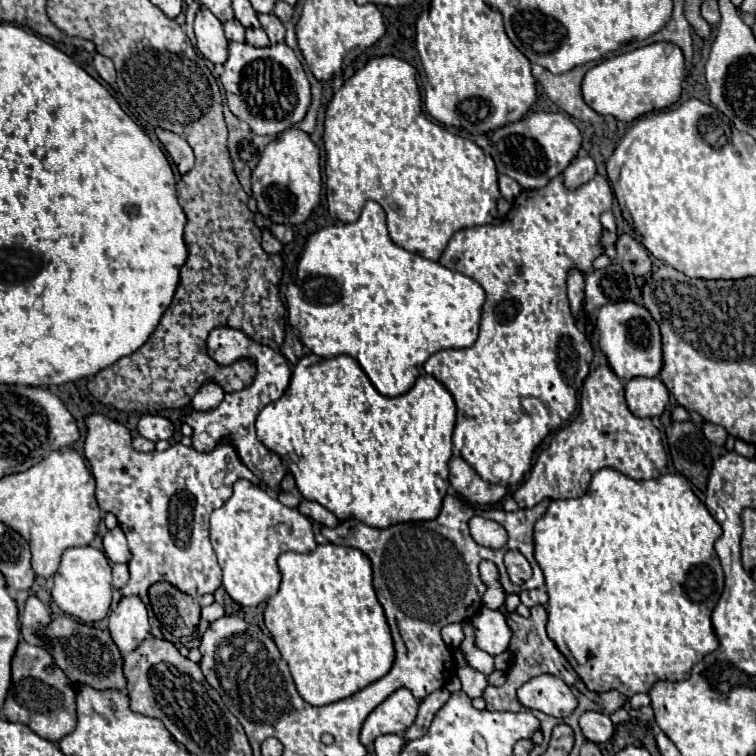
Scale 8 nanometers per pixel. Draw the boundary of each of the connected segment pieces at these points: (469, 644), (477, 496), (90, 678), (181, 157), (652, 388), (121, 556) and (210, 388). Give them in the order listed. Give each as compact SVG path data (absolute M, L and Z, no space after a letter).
M464 620L462 622L462 628L464 628L464 642L462 642L462 650L466 654L466 660L468 660L468 666L476 668L478 672L484 672L486 676L490 676L494 672L494 658L488 656L486 652L478 650L474 646L474 628L472 628L472 622L470 620Z
M452 456L452 460L448 462L448 470L450 470L448 480L452 488L472 504L490 506L506 496L504 484L490 484L482 480L460 456Z
M66 614L54 616L50 626L44 630L54 642L54 660L56 666L74 682L74 684L90 684L94 688L114 688L126 692L126 680L122 674L122 652L114 644L108 630L100 630L94 626L86 626Z
M156 128L156 134L158 134L158 140L164 144L164 148L168 150L178 172L180 174L190 172L194 168L194 152L188 146L188 142L184 138L176 136L174 132L168 132L168 130L162 130L162 128Z
M632 378L626 382L626 404L638 418L660 416L668 398L670 394L660 378Z
M116 526L104 534L104 550L106 550L106 556L110 562L128 562L130 560L128 542L126 542L126 536L120 526Z
M206 382L198 392L196 392L196 396L192 398L192 408L196 410L196 412L206 412L206 410L212 410L212 408L216 408L220 402L222 402L222 398L224 398L224 390L218 386L218 384L214 384L214 382Z

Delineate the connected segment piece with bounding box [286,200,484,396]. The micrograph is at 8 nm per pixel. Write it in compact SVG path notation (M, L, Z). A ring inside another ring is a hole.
M368 200L366 206L364 206L364 210L362 210L362 214L360 214L360 218L356 222L334 224L334 226L318 230L316 234L312 234L308 238L308 242L304 246L302 260L298 262L296 282L288 286L286 300L288 300L288 320L290 320L290 324L294 328L300 330L300 340L302 340L304 346L308 346L316 356L322 356L322 358L334 358L334 356L340 356L340 354L352 356L354 360L358 360L358 364L368 374L368 378L372 380L372 384L376 386L376 390L380 394L384 394L384 396L400 396L400 394L408 392L414 386L416 378L422 374L424 362L434 352L448 350L448 348L460 350L460 348L468 348L468 346L472 346L476 342L476 338L478 338L478 326L480 326L480 316L482 316L482 306L484 306L484 290L470 276L464 276L464 274L460 274L456 270L450 270L450 268L442 266L440 262L422 258L420 254L412 254L412 252L396 246L390 240L388 230L386 230L386 212L382 210L382 206L378 202Z

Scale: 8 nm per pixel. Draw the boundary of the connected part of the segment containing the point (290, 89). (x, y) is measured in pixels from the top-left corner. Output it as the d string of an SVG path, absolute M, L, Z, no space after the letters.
M230 42L230 54L224 68L220 82L226 92L228 108L236 118L248 122L258 136L280 134L306 116L310 106L310 82L302 62L284 42L266 48Z

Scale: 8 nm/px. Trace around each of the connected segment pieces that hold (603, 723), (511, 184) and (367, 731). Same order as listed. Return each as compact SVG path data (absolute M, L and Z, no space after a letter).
M584 712L580 716L580 728L582 728L584 736L596 744L608 742L614 734L614 724L612 724L610 716L606 716L602 712Z
M500 176L498 178L498 184L500 184L500 192L502 192L502 196L508 200L508 202L514 202L514 198L520 194L520 184L516 184L516 180L512 180L510 176Z
M398 688L394 694L390 694L380 706L376 706L370 716L366 718L361 732L360 741L362 743L373 744L374 740L384 734L402 734L408 730L408 726L412 726L414 718L416 718L416 712L418 712L418 702L416 698L412 696L412 692L408 688Z

